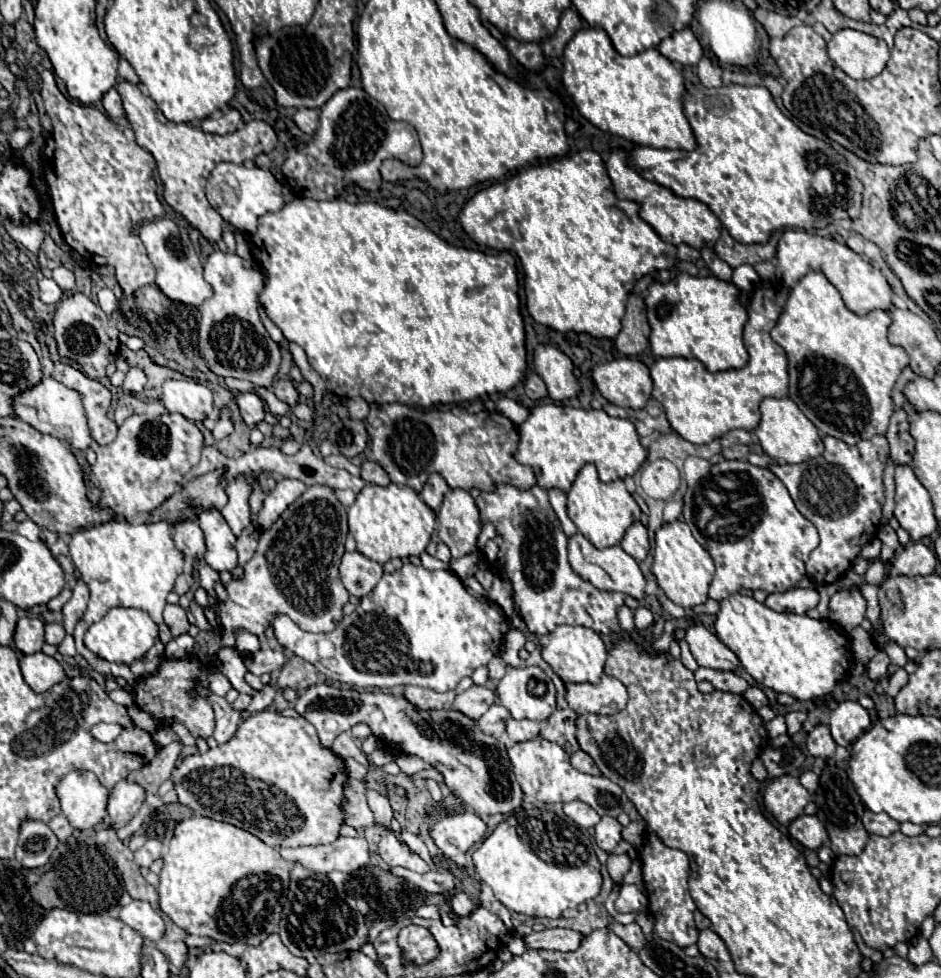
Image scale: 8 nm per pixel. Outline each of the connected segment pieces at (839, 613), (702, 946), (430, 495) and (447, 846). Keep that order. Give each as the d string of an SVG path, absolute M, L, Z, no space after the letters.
M858 587L842 589L832 595L830 599L830 613L828 619L836 623L842 631L852 631L864 621L866 615L866 599L862 597Z
M704 929L704 931L700 931L698 949L700 949L700 953L702 953L704 957L708 957L708 959L730 961L730 953L728 953L724 941L722 941L712 929Z
M430 475L420 497L424 499L424 503L432 509L432 511L438 511L440 505L442 505L442 499L444 499L444 493L448 491L448 485L446 481L440 477L440 475Z
M460 813L438 819L432 825L430 835L446 857L454 857L478 845L486 837L486 829L486 821L482 821L476 813Z

